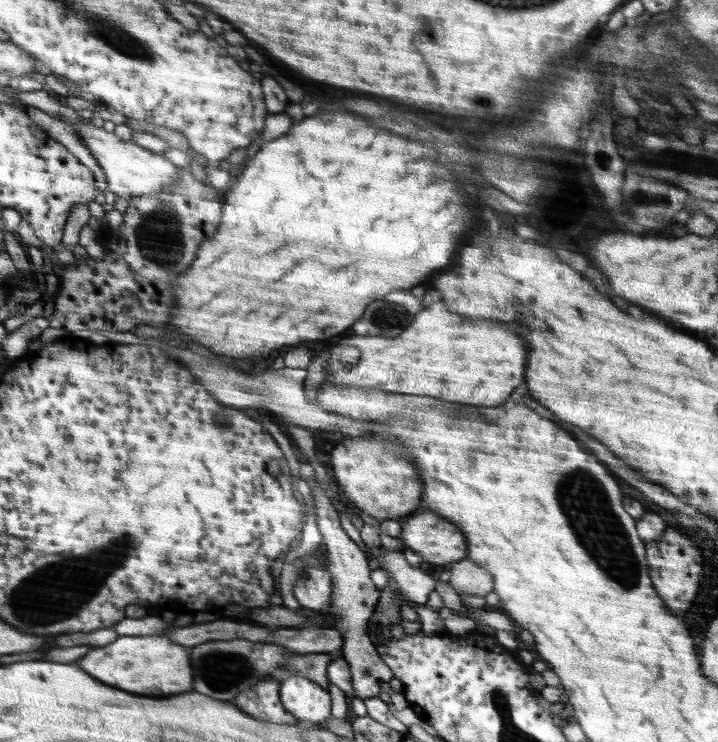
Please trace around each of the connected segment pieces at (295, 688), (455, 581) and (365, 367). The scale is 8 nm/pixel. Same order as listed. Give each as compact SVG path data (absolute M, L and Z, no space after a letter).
M290 675L280 684L280 700L294 717L317 726L330 716L330 692L304 675Z
M460 560L452 565L448 584L457 594L464 592L484 597L494 588L494 576L472 560Z
M436 302L418 312L414 322L396 338L342 338L331 348L326 382L496 407L507 403L512 390L524 382L526 356L528 342L510 324L462 320L462 316L448 312L444 302Z

